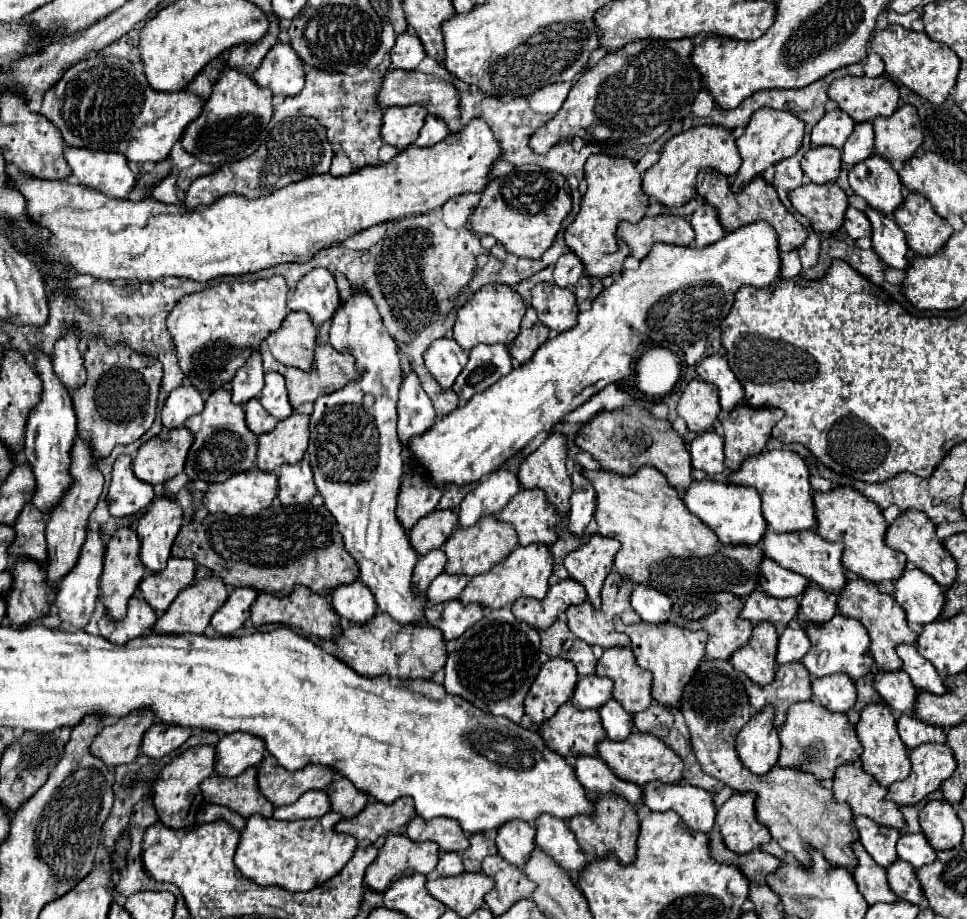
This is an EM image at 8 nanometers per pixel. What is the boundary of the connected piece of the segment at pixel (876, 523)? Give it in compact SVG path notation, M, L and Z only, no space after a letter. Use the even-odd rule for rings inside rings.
M838 485L826 493L816 491L814 493L814 509L816 509L816 533L826 541L840 541L844 543L842 551L842 563L852 573L860 575L866 581L880 583L886 579L896 579L904 571L906 557L904 553L890 549L884 543L886 533L886 519L882 515L882 509L866 499L860 491L856 491L850 485Z

